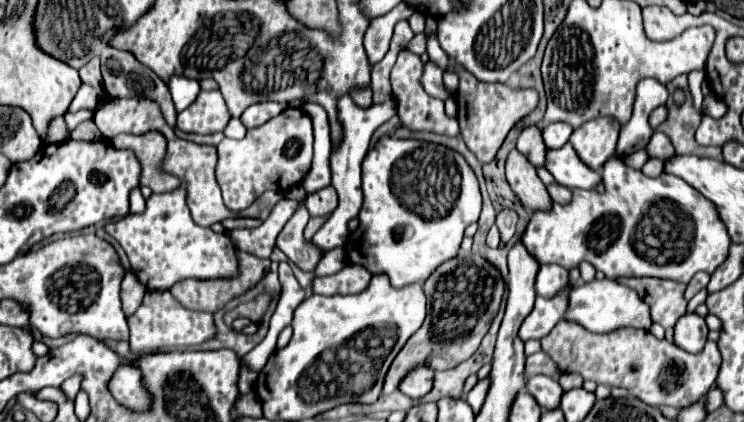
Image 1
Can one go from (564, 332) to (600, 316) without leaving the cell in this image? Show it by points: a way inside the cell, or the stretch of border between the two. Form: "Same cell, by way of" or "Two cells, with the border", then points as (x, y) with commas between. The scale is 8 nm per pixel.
Two cells, with the border (565, 319), (576, 321), (584, 326), (584, 328), (590, 330), (590, 332), (600, 334), (627, 327), (649, 330)

